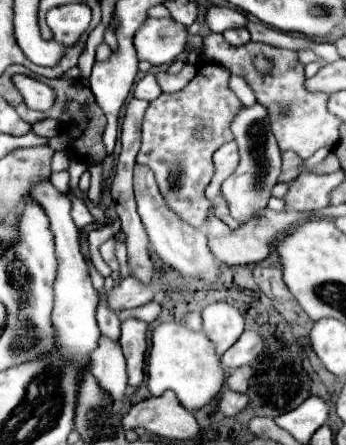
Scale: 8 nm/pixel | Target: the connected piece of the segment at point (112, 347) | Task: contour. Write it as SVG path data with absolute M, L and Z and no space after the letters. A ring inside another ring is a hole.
M100 339L100 347L92 353L92 375L98 381L100 389L116 403L126 395L128 375L126 361L118 343L108 343L108 339Z

